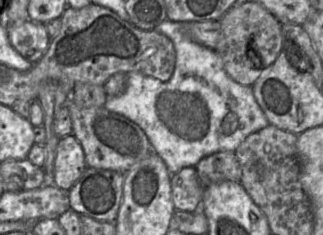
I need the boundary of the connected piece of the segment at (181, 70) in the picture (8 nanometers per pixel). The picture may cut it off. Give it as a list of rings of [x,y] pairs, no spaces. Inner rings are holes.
[[[166,19],[153,29],[168,37],[175,49],[175,67],[169,79],[162,81],[142,72],[129,72],[126,74],[127,83],[123,94],[107,96],[104,104],[105,109],[128,118],[144,131],[153,152],[161,157],[170,174],[185,167],[195,167],[203,157],[213,153],[234,152],[248,135],[269,125],[267,117],[256,102],[252,86],[234,81],[226,73],[220,55],[192,41],[184,32],[183,23],[186,22]]]

